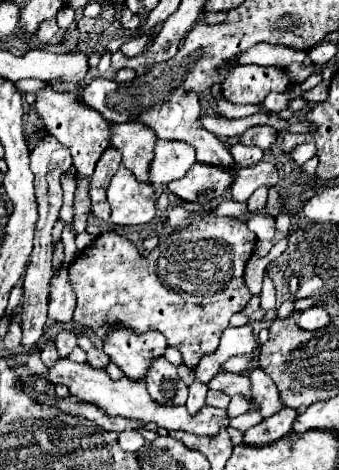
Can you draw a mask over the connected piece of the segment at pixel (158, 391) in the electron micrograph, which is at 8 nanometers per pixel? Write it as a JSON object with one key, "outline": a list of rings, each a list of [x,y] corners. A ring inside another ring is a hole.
{"outline":[[[156,356],[146,370],[148,392],[160,404],[184,404],[188,396],[188,386],[178,378],[176,366],[164,356]]]}

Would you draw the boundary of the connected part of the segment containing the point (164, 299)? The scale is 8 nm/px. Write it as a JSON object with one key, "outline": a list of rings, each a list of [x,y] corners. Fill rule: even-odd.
{"outline":[[[204,218],[180,232],[172,232],[162,238],[160,244],[148,254],[140,254],[135,245],[118,234],[102,232],[94,244],[78,254],[68,270],[78,304],[74,310],[74,324],[92,328],[100,338],[104,336],[104,324],[120,322],[138,332],[158,330],[166,336],[168,346],[174,346],[188,368],[194,368],[202,354],[214,352],[220,342],[220,334],[228,328],[232,314],[240,312],[250,300],[250,290],[244,284],[244,266],[256,246],[256,234],[248,230],[242,220],[236,218]]]}

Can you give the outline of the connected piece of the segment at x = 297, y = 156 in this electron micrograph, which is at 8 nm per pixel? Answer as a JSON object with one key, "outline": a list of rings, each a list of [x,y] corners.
{"outline":[[[298,144],[298,146],[290,152],[290,158],[300,166],[300,164],[308,162],[314,154],[316,154],[316,146],[314,146],[314,144]]]}

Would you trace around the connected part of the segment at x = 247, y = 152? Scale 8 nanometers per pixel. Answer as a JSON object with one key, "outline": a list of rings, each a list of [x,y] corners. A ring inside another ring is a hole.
{"outline":[[[234,144],[230,148],[230,154],[234,156],[234,162],[238,166],[254,166],[264,156],[264,152],[260,148],[256,148],[256,146],[244,146],[244,144]]]}

